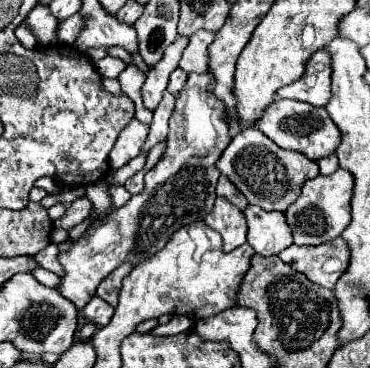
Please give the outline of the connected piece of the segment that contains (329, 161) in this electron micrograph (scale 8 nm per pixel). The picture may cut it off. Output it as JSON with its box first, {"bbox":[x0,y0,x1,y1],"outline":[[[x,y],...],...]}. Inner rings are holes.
{"bbox":[317,154,339,174],"outline":[[[331,154],[331,156],[327,156],[327,158],[321,158],[317,164],[319,164],[319,168],[321,168],[321,174],[333,174],[333,172],[339,168],[335,154]]]}

